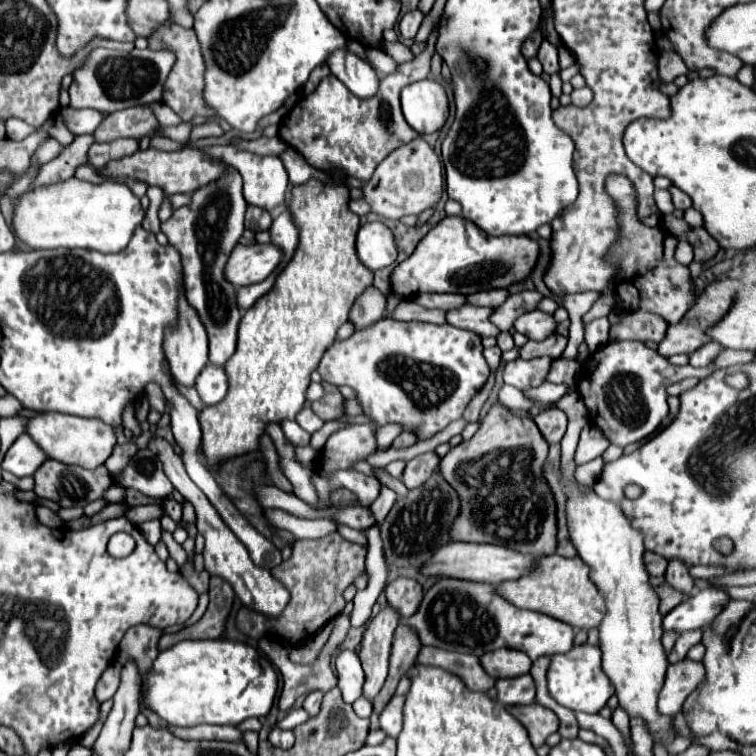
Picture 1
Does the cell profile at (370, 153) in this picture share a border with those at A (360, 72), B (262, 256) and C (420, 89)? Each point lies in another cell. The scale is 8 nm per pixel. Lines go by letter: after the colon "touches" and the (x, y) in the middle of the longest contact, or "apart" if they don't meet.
A: touches (351, 91)
B: apart
C: touches (401, 106)

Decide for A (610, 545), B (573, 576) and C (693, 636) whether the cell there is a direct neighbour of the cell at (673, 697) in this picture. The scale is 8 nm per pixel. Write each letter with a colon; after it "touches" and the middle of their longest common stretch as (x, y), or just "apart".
A: touches (658, 695)
B: apart
C: touches (678, 661)

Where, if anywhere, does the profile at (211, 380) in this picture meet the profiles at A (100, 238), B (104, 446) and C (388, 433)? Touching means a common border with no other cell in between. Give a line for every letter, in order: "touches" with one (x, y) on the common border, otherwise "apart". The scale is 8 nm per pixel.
A: apart
B: apart
C: apart

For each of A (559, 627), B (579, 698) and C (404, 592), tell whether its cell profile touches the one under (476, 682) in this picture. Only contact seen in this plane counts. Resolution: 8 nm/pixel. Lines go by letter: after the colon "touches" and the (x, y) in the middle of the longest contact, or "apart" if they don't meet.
A: touches (451, 651)
B: apart
C: apart

